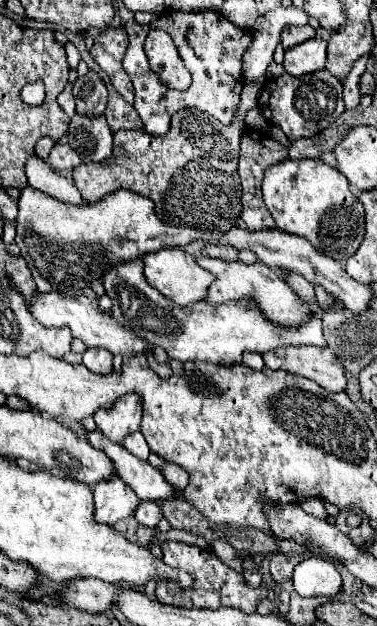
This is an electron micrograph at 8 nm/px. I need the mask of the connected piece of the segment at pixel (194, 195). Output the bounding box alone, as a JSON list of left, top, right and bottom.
[74,81,264,231]

